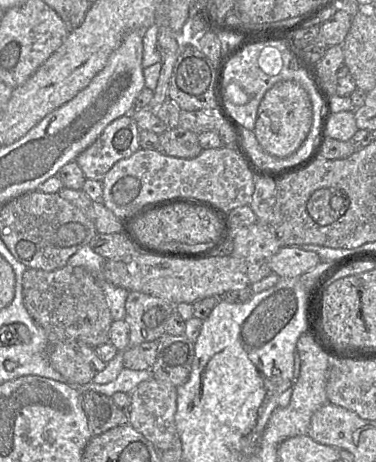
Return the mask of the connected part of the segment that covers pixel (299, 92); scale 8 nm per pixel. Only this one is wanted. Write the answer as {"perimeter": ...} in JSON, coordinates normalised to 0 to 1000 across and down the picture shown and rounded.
{"perimeter":[[[745,175],[713,193],[699,208],[673,284],[705,329],[734,340],[761,340],[809,314],[827,275],[830,225],[819,201],[787,177]]]}

